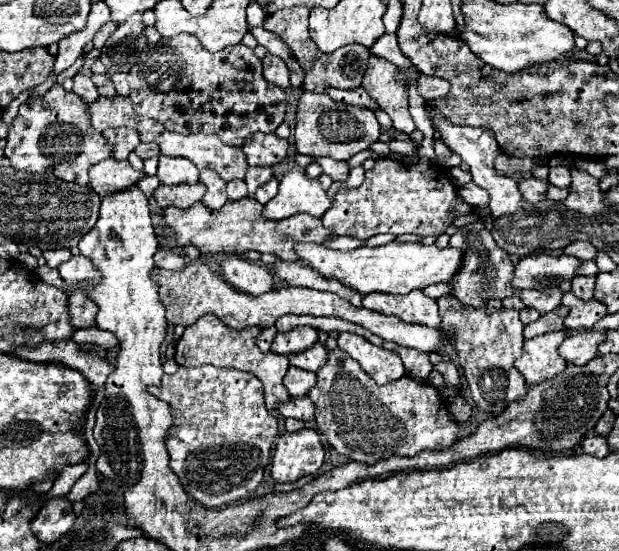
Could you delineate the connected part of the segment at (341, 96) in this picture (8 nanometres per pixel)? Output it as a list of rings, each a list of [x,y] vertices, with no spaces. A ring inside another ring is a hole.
[[[332,89],[332,91],[326,91],[328,95],[332,95],[332,99],[336,99],[338,103],[344,103],[344,105],[362,105],[370,111],[380,111],[380,107],[372,101],[372,97],[362,89],[352,89],[352,91],[340,91],[340,89]]]

